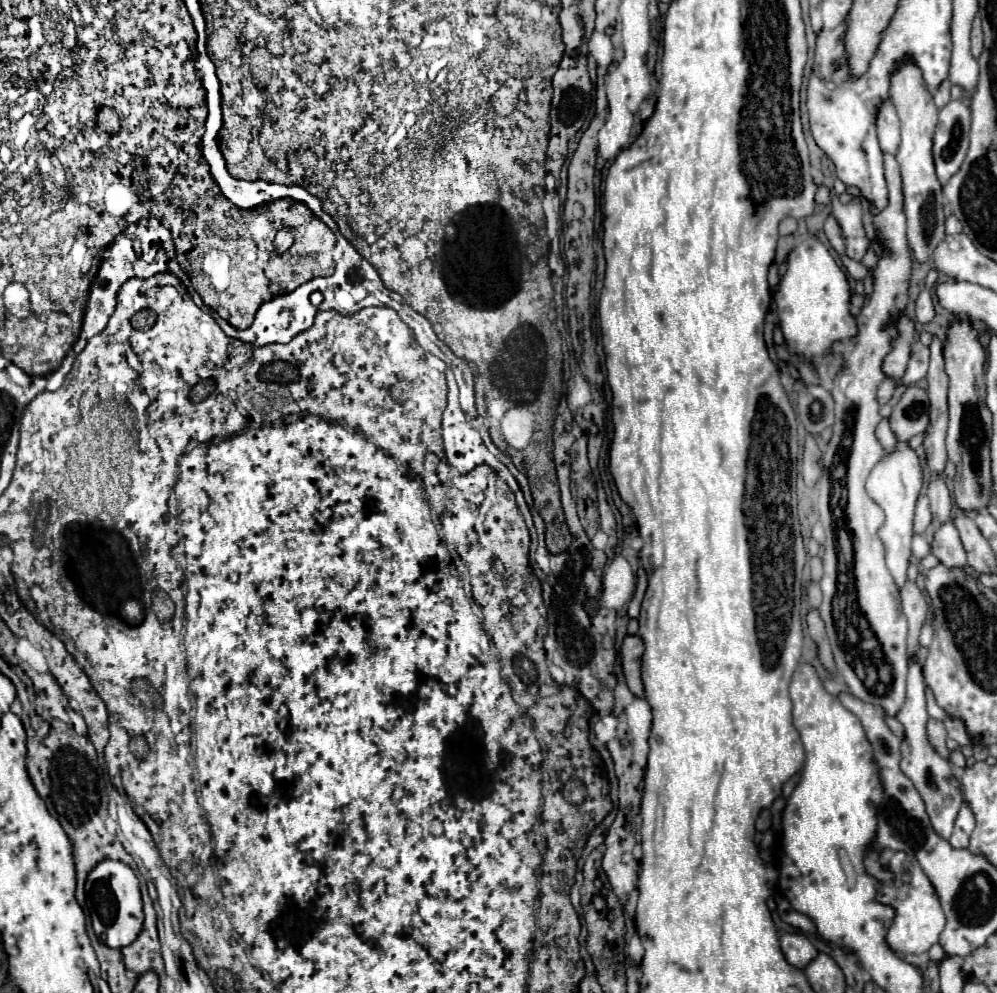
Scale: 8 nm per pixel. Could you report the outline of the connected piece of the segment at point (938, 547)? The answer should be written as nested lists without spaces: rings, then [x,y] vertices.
[[[952,522],[942,524],[942,528],[934,534],[932,554],[946,566],[958,566],[958,568],[966,566],[966,552],[960,534]]]

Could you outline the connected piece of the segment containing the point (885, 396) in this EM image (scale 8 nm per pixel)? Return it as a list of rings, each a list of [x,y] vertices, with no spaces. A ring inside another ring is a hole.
[[[886,378],[886,380],[878,386],[876,400],[878,400],[880,404],[886,404],[886,402],[892,398],[892,394],[894,394],[894,386],[896,386],[896,382],[894,382],[894,380],[890,380],[890,378]]]

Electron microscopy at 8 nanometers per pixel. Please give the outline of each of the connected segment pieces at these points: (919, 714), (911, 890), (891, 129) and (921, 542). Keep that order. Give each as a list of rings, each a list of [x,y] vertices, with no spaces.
[[[914,662],[908,668],[906,702],[904,702],[902,710],[896,714],[896,718],[906,728],[906,738],[902,740],[900,770],[914,782],[918,794],[922,796],[922,800],[926,804],[926,812],[930,816],[930,822],[932,822],[932,828],[936,830],[936,834],[948,840],[952,834],[952,828],[954,828],[956,814],[962,806],[962,790],[960,790],[960,782],[954,778],[954,774],[950,770],[950,762],[944,760],[942,756],[938,756],[926,738],[928,712],[926,712],[926,696],[924,696],[924,676],[922,676],[922,668],[918,662]]]
[[[894,852],[894,856],[884,864],[884,868],[894,872],[894,884],[890,882],[890,884],[882,884],[882,888],[878,886],[876,902],[892,906],[896,910],[896,916],[886,934],[886,944],[896,954],[916,954],[916,956],[924,954],[932,944],[938,942],[940,932],[944,930],[946,924],[934,886],[918,866],[918,860],[904,852]]]
[[[886,100],[878,112],[878,140],[880,140],[880,146],[884,152],[888,152],[888,154],[898,152],[900,120],[898,120],[898,114],[896,114],[894,104],[890,100]]]
[[[914,536],[914,540],[912,540],[912,554],[914,554],[914,558],[924,558],[926,554],[930,554],[930,546],[928,546],[928,542],[924,540],[924,536]]]

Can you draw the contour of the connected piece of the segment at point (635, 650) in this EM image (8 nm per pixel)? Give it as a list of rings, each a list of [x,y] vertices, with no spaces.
[[[626,636],[620,648],[622,654],[622,670],[626,676],[626,684],[638,698],[644,698],[644,686],[640,678],[640,658],[644,654],[644,644],[638,636]]]

